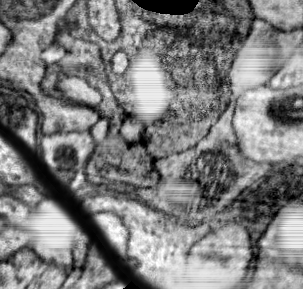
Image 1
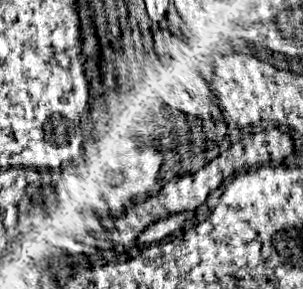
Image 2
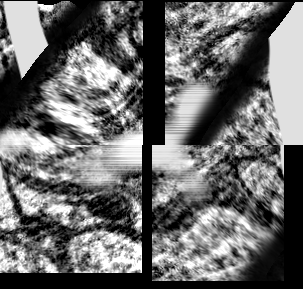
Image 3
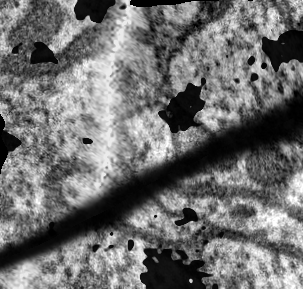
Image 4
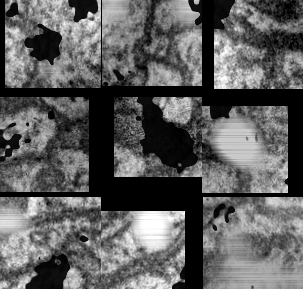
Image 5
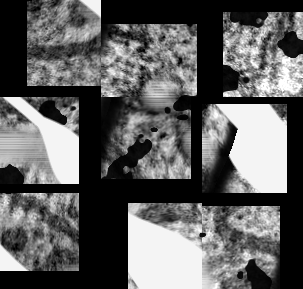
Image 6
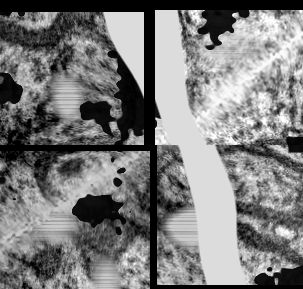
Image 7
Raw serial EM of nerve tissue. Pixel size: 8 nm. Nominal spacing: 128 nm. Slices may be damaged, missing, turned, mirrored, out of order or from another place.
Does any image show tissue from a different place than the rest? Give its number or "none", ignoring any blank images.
1

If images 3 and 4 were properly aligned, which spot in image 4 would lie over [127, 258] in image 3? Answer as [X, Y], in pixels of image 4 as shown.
[263, 266]

